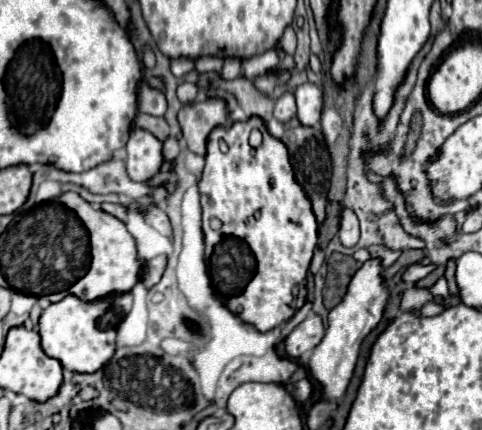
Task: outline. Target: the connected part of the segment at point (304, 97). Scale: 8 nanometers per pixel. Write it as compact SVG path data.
M306 82L296 88L296 106L298 106L298 120L302 126L316 126L320 122L322 112L322 92L316 84Z

